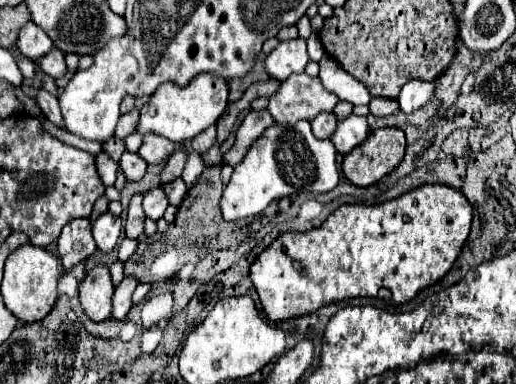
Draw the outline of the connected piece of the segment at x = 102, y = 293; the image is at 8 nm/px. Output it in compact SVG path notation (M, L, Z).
M95 266L87 272L85 280L79 284L79 302L83 312L93 322L103 322L111 318L113 310L113 282L107 266Z

